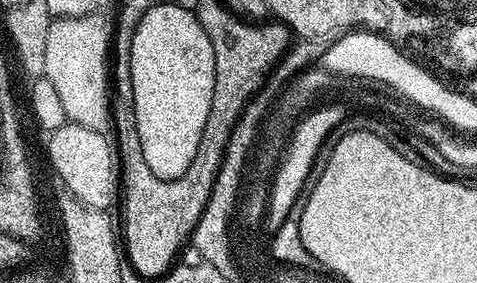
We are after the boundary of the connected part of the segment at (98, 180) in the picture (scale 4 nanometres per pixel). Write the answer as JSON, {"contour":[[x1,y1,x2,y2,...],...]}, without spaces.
{"contour":[[66,122,58,130,54,130,47,137,48,156,52,159,52,172,61,176,66,186,70,188,74,195,86,206,91,208,111,209,111,204,117,203,118,197,122,192,122,177,120,165,118,163,118,153,113,141,103,132,95,132,86,126]]}

